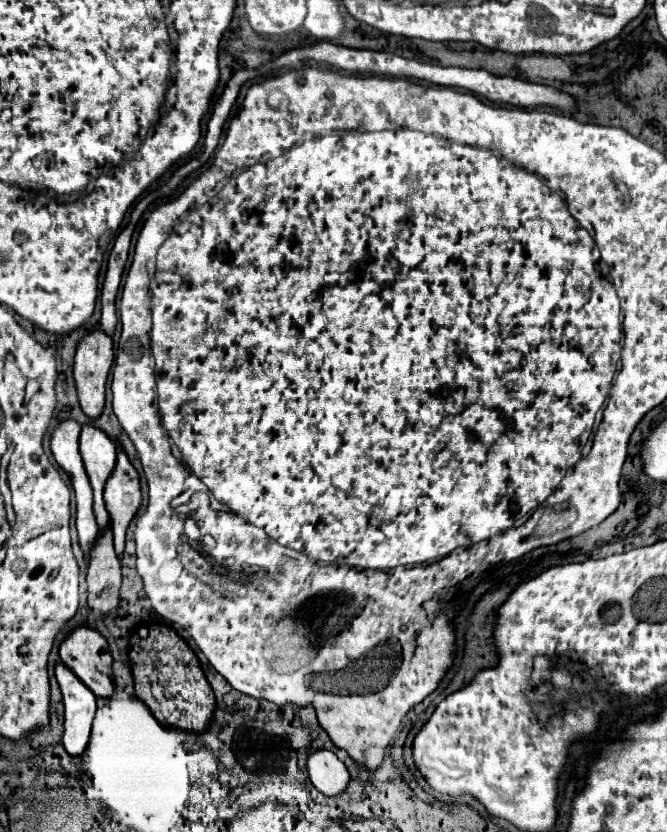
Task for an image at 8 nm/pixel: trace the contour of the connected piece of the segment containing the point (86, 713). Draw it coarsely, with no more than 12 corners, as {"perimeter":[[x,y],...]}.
{"perimeter":[[56,662],[64,698],[68,754],[80,756],[90,740],[96,696]]}

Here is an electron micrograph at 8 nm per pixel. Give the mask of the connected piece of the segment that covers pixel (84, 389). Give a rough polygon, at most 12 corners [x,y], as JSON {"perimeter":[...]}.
{"perimeter":[[90,330],[76,346],[82,412],[98,418],[114,360],[112,338]]}

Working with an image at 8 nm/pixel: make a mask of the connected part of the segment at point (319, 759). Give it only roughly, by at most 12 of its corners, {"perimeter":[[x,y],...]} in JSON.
{"perimeter":[[330,750],[308,754],[310,782],[326,796],[348,786],[344,762]]}

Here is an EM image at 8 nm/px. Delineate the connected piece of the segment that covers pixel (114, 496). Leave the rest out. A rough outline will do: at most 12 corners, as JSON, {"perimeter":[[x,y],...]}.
{"perimeter":[[122,444],[116,468],[104,484],[114,530],[114,548],[124,552],[124,536],[140,508],[138,472]]}

